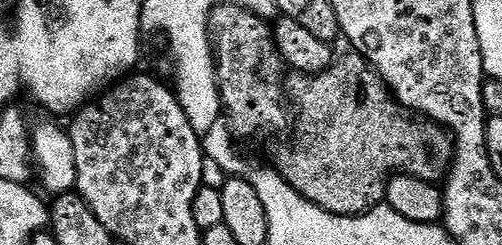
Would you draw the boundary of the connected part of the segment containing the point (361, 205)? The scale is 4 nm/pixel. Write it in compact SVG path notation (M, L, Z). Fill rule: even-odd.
M351 52L348 58L332 61L329 68L325 68L320 74L310 76L296 77L296 82L291 86L291 94L295 97L295 106L299 109L299 150L279 150L275 154L274 169L278 170L279 175L291 185L291 187L302 196L305 200L309 200L313 204L317 204L325 212L330 214L340 214L341 216L349 216L350 214L363 214L367 210L371 210L374 206L380 205L387 197L387 182L392 176L397 174L408 174L409 176L417 176L421 180L432 184L439 184L446 179L447 172L451 168L453 161L453 138L444 127L438 122L430 120L420 121L419 126L419 142L407 142L407 122L404 111L398 102L395 101L392 93L380 78L375 67L358 52Z

